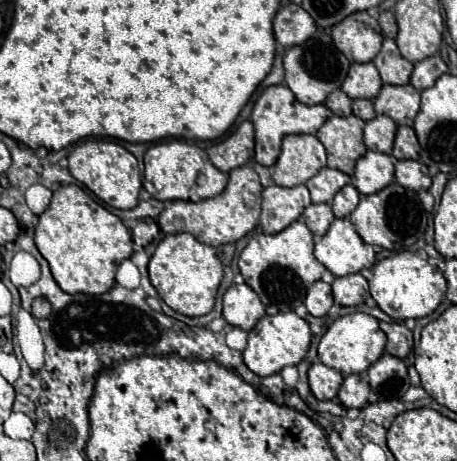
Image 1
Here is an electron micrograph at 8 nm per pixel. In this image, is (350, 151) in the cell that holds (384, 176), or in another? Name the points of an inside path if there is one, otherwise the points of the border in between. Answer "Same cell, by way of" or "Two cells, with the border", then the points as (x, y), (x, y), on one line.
Two cells, with the border (352, 178), (354, 178), (354, 170), (357, 161), (368, 150)

